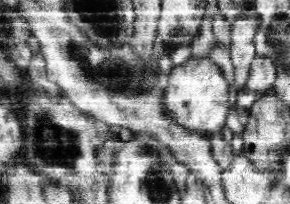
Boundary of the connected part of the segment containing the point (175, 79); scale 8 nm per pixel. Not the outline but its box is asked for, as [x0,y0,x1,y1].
[161,60,230,139]

